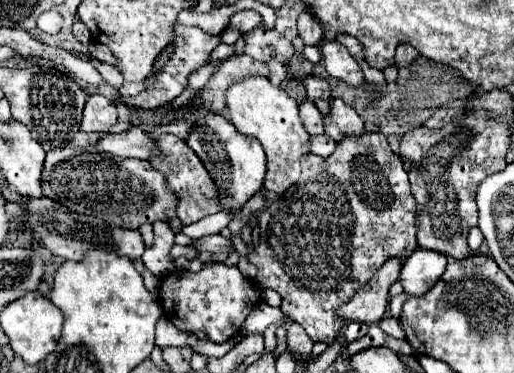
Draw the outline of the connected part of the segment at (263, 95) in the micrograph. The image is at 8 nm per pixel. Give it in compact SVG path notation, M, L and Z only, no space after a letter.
M249 75L237 83L233 83L227 93L227 111L231 123L239 133L255 137L267 153L267 173L263 187L273 193L283 193L289 189L301 173L299 159L303 153L309 153L309 133L301 125L297 101L291 99L281 87L275 87L267 77Z

